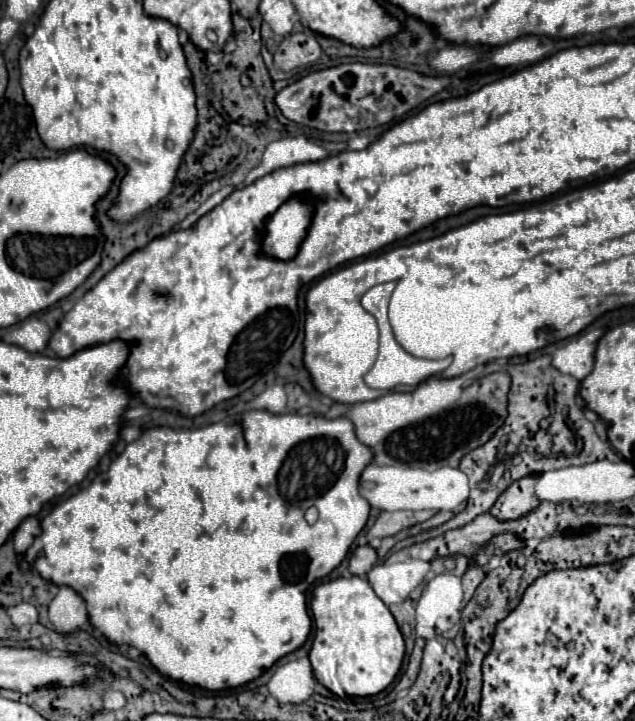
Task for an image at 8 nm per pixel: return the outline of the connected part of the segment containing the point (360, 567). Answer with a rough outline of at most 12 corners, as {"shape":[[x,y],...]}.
{"shape":[[358,546],[348,562],[348,570],[356,576],[376,564],[376,550]]}

